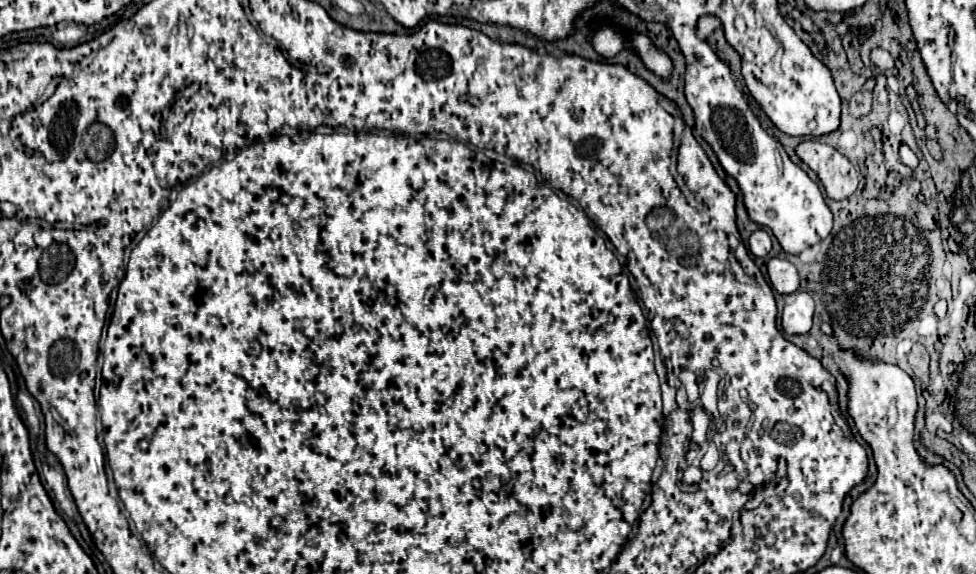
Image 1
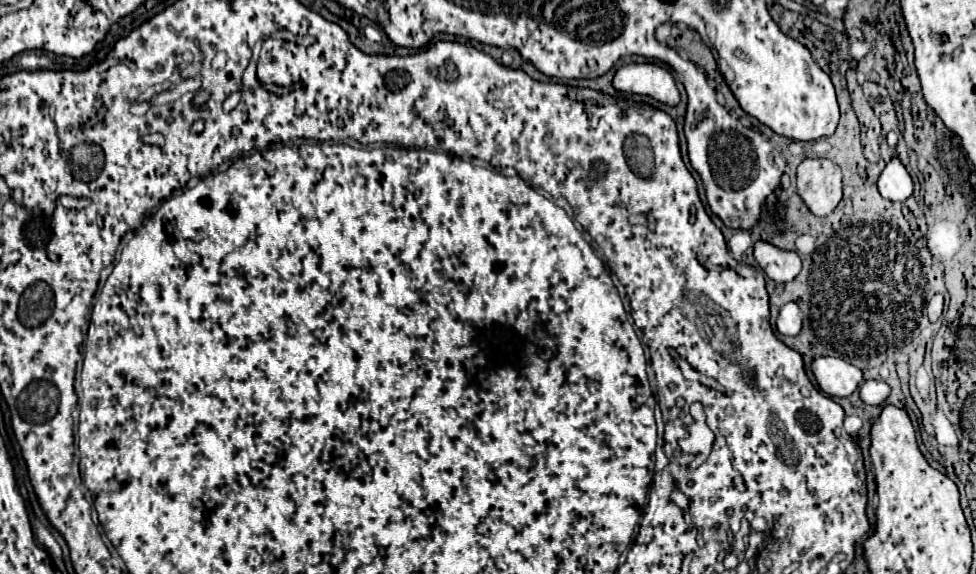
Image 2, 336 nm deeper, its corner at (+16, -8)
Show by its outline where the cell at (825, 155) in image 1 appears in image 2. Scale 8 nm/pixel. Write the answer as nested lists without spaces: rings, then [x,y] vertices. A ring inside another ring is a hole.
[[[804,159],[798,165],[798,195],[814,215],[830,215],[842,199],[840,167],[830,159]]]

